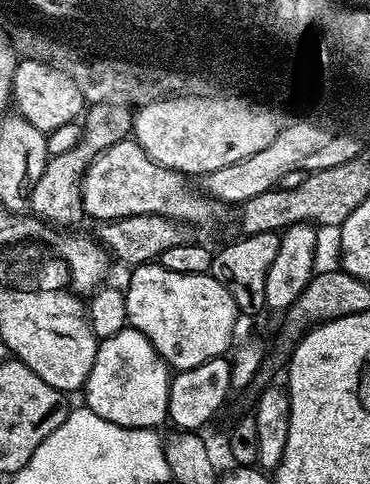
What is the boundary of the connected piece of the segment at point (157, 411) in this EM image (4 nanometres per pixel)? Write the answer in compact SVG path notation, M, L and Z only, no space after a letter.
M125 328L113 336L102 339L93 360L93 368L87 377L86 409L97 412L101 420L109 420L125 429L159 428L168 421L167 401L172 375L167 361L149 344L141 332Z

